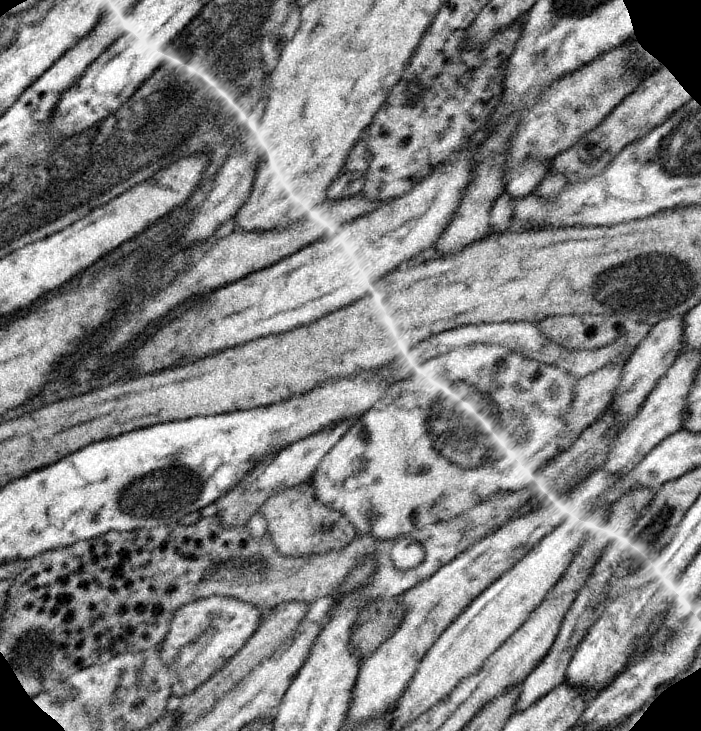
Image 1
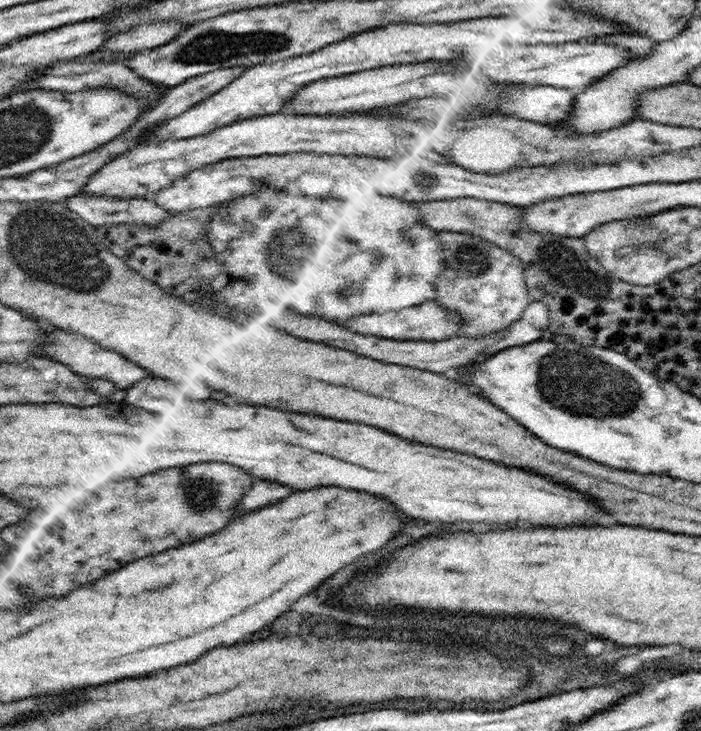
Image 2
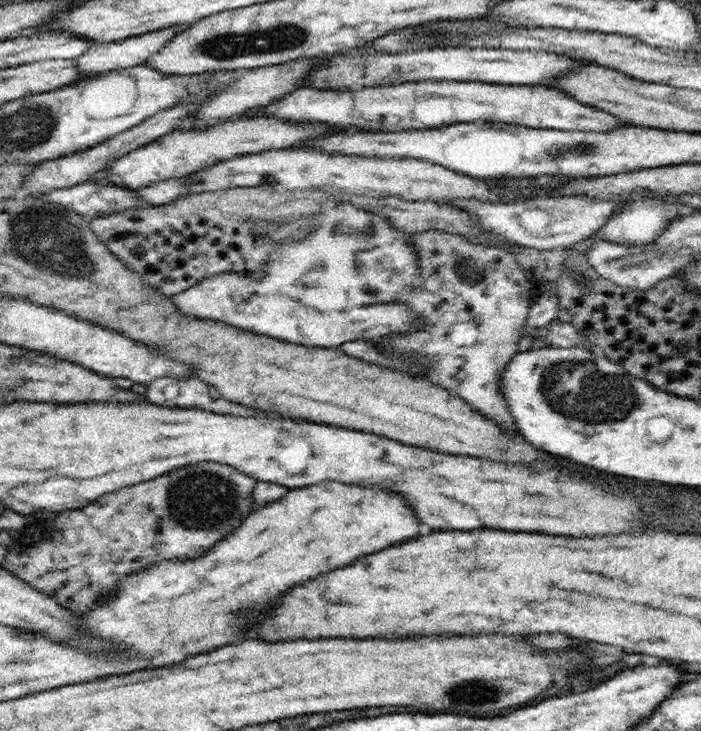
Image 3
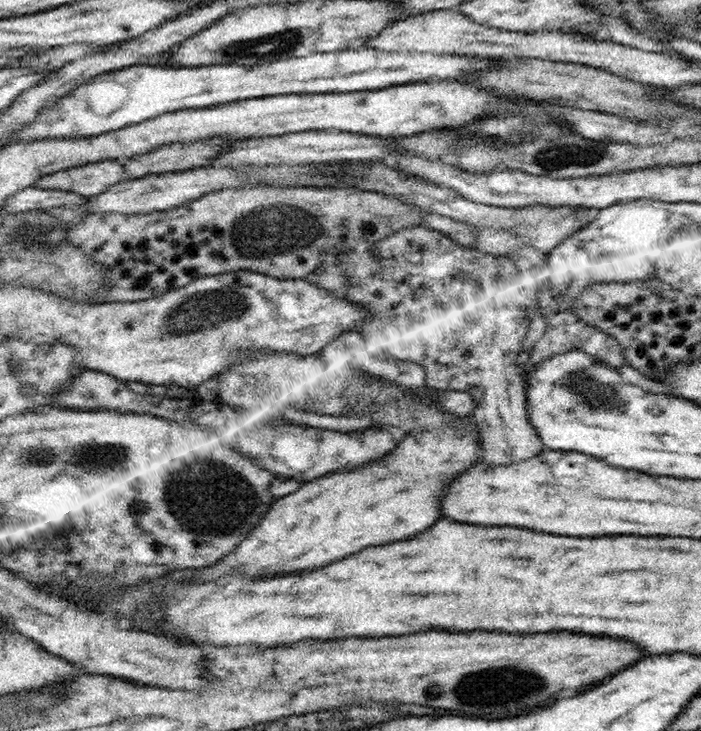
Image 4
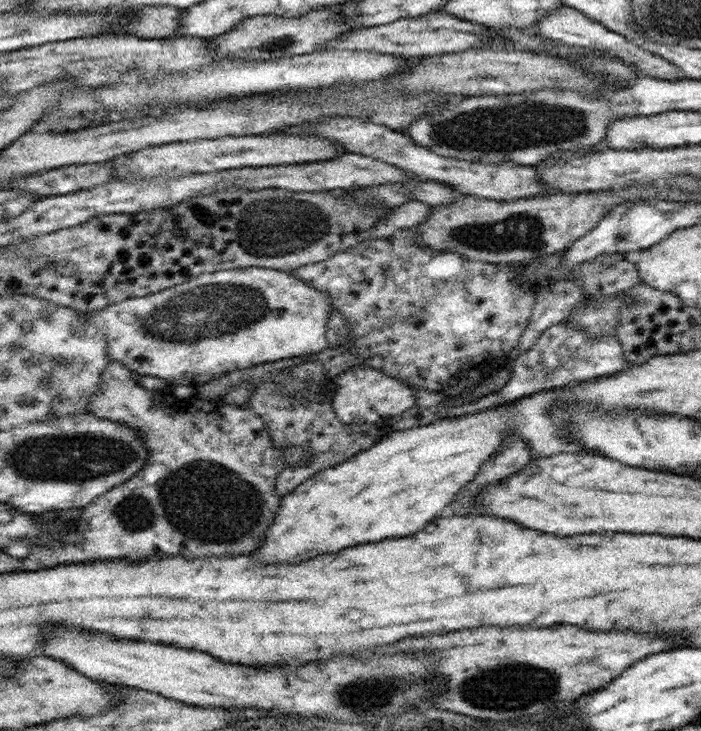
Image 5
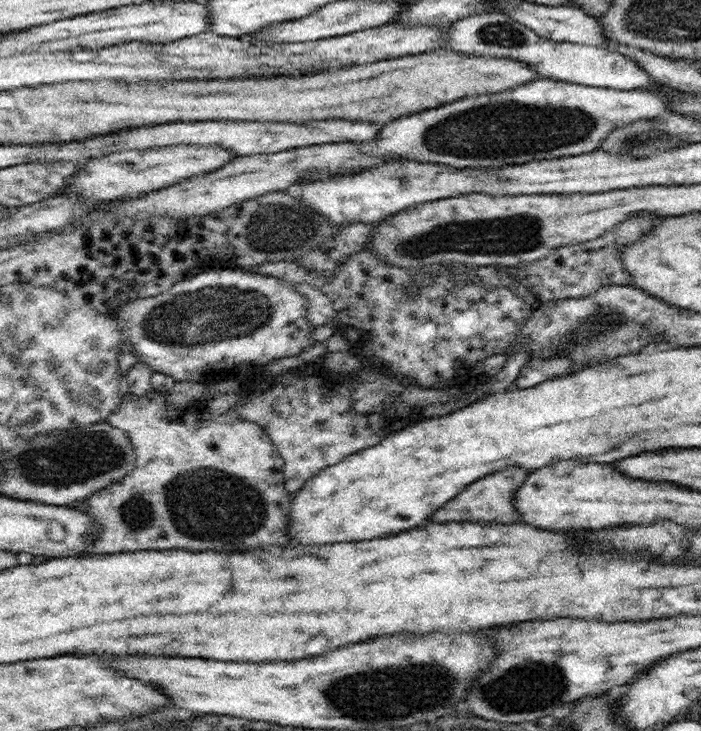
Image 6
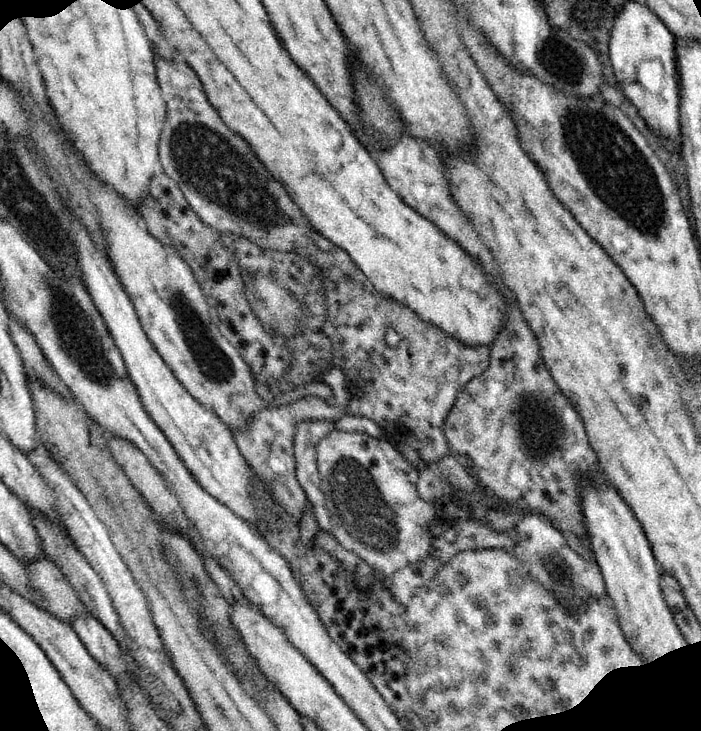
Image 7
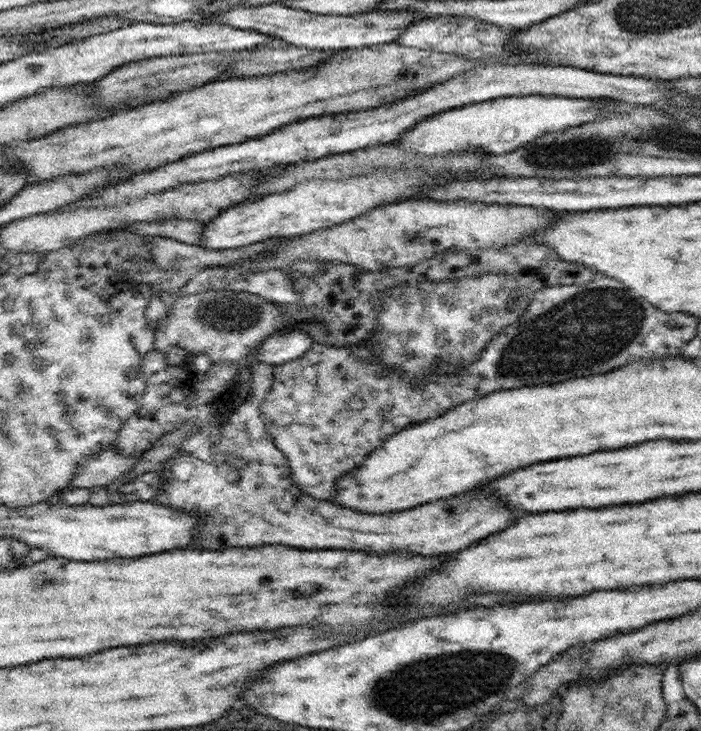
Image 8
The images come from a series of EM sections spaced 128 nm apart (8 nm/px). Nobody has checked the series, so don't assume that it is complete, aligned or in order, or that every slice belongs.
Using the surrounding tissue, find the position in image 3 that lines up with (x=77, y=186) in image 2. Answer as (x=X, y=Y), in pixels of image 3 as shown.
(x=81, y=182)

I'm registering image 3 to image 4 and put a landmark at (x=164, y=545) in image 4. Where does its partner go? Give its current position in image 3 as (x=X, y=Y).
(x=159, y=547)

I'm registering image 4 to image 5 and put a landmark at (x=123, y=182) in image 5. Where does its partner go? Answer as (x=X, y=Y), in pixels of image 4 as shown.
(x=118, y=184)

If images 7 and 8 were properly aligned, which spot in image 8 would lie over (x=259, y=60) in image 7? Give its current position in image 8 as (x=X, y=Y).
(x=666, y=414)

